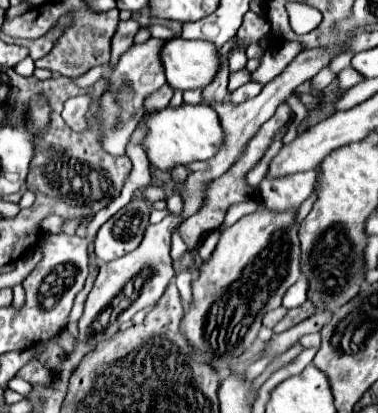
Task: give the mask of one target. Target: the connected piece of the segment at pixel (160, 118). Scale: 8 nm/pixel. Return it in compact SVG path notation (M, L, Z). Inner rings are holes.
M181 103L179 107L167 105L165 109L147 113L145 127L147 135L143 139L143 149L149 157L149 163L161 171L171 171L179 165L187 165L193 161L205 161L217 153L223 141L223 131L217 113L205 103Z

